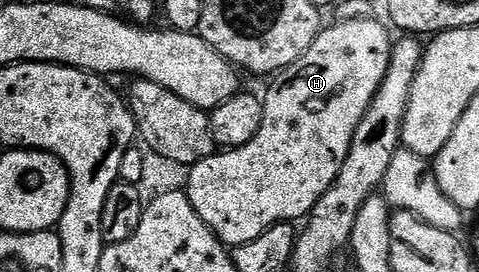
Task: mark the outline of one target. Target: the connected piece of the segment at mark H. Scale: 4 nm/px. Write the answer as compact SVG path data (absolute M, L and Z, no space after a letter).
M354 17L331 29L323 28L312 47L271 80L274 82L264 93L262 103L264 123L260 123L260 131L256 131L252 143L244 143L239 149L215 151L208 159L189 166L184 192L192 207L196 207L196 215L208 223L223 245L248 243L274 225L309 218L318 200L334 186L344 159L348 159L356 127L360 127L376 91L380 91L380 83L384 83L384 75L388 75L395 38L390 37L391 30L383 25L366 17Z

